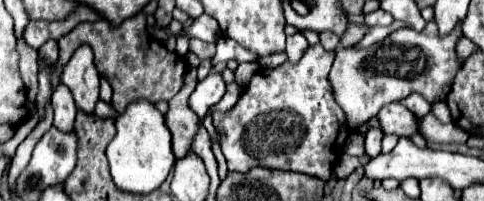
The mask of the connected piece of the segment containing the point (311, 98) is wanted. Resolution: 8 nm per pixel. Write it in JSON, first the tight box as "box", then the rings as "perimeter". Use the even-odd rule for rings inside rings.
{"box":[211,44,349,180],"perimeter":[[[321,44],[309,46],[295,66],[291,62],[285,62],[277,68],[265,68],[257,70],[253,78],[249,80],[245,92],[241,92],[237,104],[229,112],[211,112],[213,126],[219,130],[221,136],[221,152],[227,160],[229,172],[241,172],[247,174],[251,168],[267,168],[267,170],[287,170],[287,172],[305,172],[307,176],[329,180],[335,162],[343,154],[345,138],[349,136],[349,130],[345,126],[343,110],[339,110],[339,104],[335,102],[331,94],[329,84],[329,70],[335,60],[335,52],[325,50]],[[311,62],[311,66],[303,66]]]}

